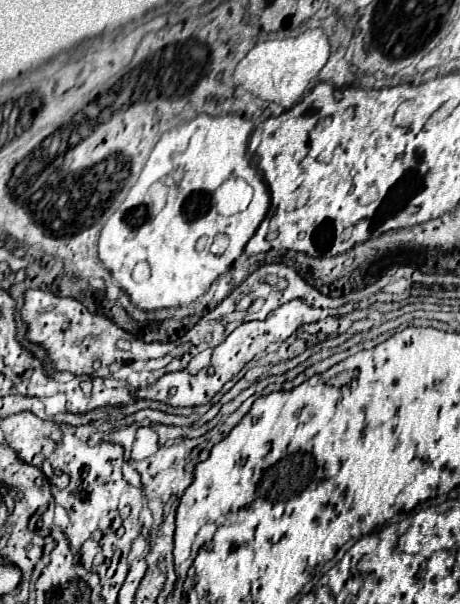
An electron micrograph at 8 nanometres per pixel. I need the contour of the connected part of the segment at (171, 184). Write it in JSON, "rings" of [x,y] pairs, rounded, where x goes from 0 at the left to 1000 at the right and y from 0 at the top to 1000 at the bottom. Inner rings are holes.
{"rings":[[[437,189],[424,199],[411,199],[393,209],[359,219],[346,228],[346,235],[337,238],[337,245],[328,248],[324,265],[311,275],[302,298],[285,311],[280,325],[263,334],[254,351],[228,368],[220,391],[215,391],[220,434],[246,454],[250,467],[280,487],[285,500],[298,510],[328,517],[328,513],[350,513],[350,510],[389,510],[389,507],[424,500],[533,414],[533,404],[554,387],[563,371],[572,368],[572,361],[585,348],[585,338],[589,338],[585,311],[572,298],[572,288],[563,285],[563,278],[550,272],[550,265],[537,255],[546,219],[550,219],[550,202],[528,192]],[[515,291],[533,295],[554,311],[546,344],[520,351],[515,358],[480,361],[467,351],[459,325],[472,308],[480,308],[489,298],[515,295]],[[350,308],[363,311],[363,331],[359,331],[354,344],[350,344]],[[480,384],[498,391],[498,407],[480,424],[467,424],[459,417],[459,404],[463,404],[467,391]]]}

